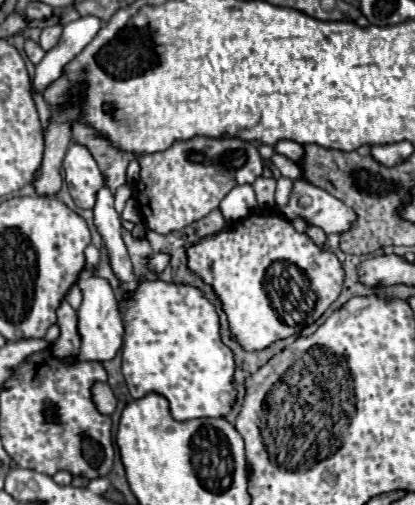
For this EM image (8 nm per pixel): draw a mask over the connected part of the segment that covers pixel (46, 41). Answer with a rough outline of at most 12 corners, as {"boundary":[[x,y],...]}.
{"boundary":[[62,25],[42,29],[40,47],[44,51],[58,43]]}

